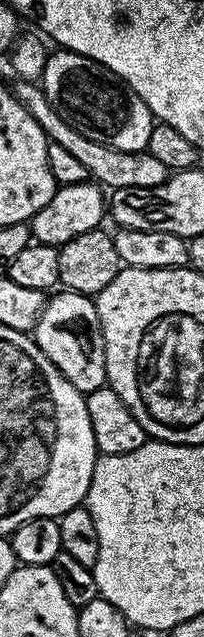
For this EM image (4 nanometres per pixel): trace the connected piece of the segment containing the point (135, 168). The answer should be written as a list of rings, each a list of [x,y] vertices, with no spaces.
[[[18,81],[16,85],[17,99],[27,108],[27,112],[31,112],[31,116],[37,121],[39,128],[43,128],[45,137],[50,142],[67,148],[67,152],[73,153],[83,164],[83,168],[87,168],[90,179],[96,180],[102,187],[112,188],[113,190],[119,188],[155,188],[169,178],[171,171],[163,168],[163,164],[159,160],[155,160],[155,156],[151,156],[144,150],[123,152],[119,148],[104,146],[80,134],[74,126],[61,119],[59,112],[55,112],[55,108],[51,108],[51,104],[40,84]]]

